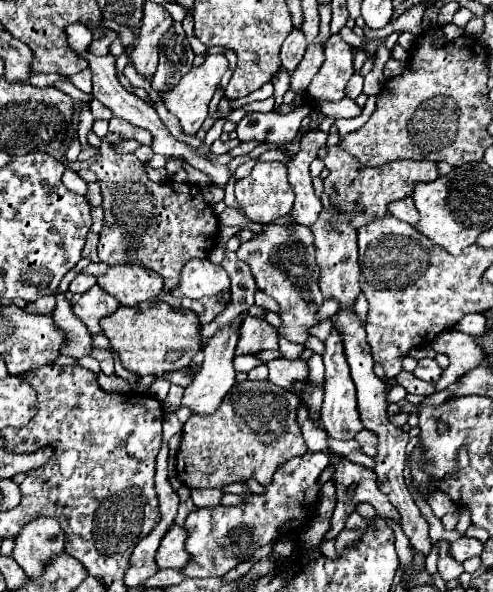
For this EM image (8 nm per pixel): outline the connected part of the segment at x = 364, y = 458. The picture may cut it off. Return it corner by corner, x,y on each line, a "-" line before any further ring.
353,451
349,455
342,455
342,457
348,459
351,462
363,465
370,469
373,469
374,467
374,459
371,457
368,457
367,455
364,455
360,451

